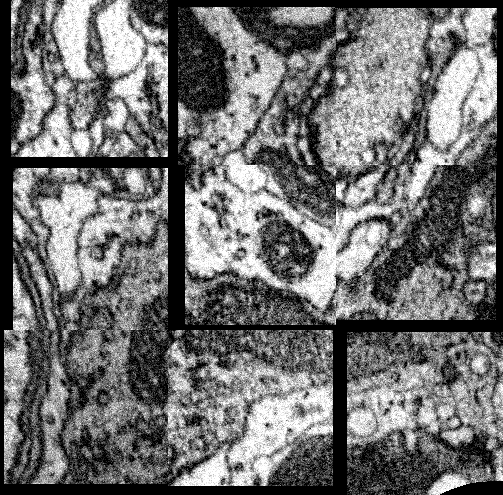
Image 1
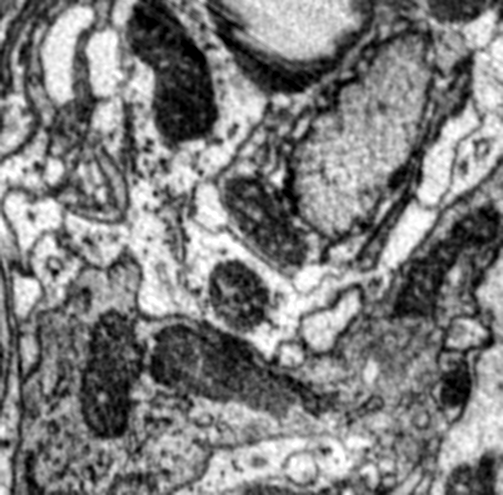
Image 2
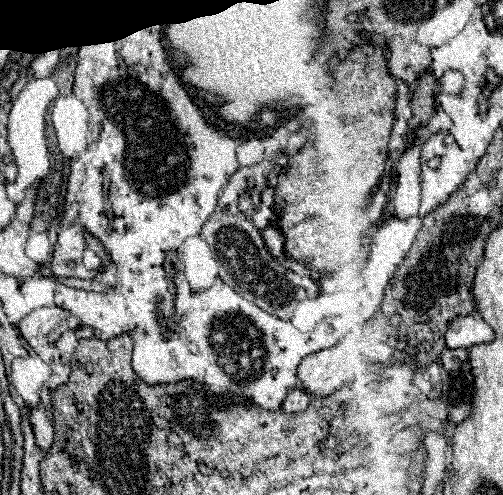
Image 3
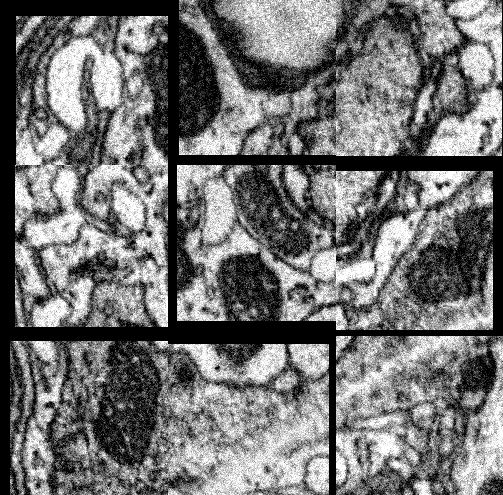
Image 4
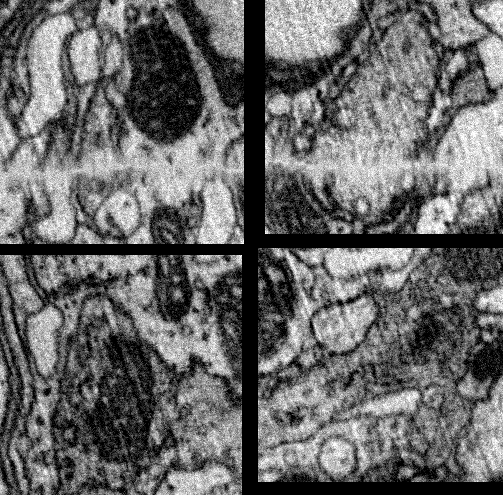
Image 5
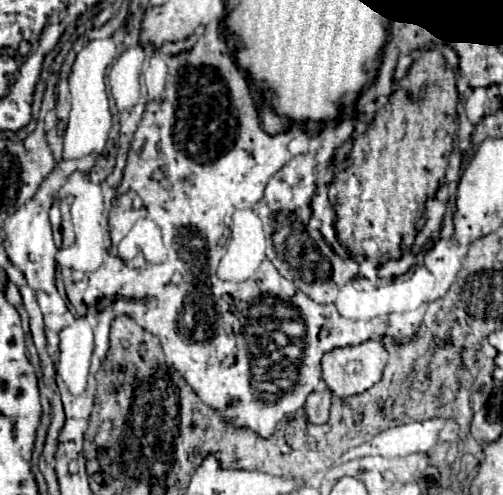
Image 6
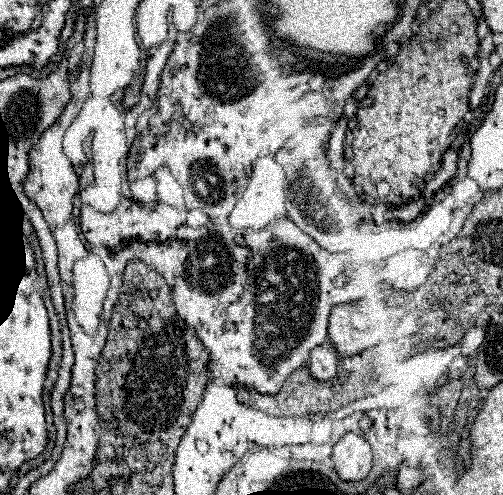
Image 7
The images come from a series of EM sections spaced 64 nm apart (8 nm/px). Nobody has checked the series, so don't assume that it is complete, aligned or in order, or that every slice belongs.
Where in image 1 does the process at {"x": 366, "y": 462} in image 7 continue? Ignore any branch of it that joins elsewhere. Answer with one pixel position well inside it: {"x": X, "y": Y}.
{"x": 361, "y": 422}

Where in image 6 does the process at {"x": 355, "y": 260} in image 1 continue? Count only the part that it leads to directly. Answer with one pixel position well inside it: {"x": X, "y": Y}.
{"x": 347, "y": 372}

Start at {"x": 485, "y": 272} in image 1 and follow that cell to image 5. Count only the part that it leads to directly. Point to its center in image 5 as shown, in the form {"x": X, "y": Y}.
{"x": 501, "y": 300}

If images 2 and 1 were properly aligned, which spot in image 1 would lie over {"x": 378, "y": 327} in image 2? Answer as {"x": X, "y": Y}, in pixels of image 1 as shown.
{"x": 405, "y": 264}

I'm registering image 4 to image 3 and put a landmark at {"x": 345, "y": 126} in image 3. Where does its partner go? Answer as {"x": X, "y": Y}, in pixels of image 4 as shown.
{"x": 369, "y": 95}

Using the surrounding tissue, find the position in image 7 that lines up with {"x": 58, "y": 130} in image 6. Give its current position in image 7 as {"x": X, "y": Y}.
{"x": 81, "y": 64}

